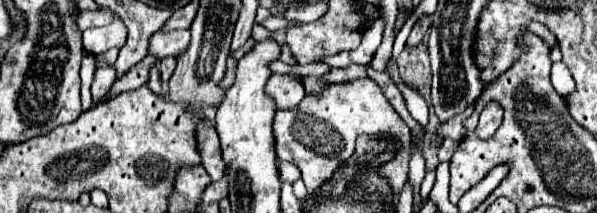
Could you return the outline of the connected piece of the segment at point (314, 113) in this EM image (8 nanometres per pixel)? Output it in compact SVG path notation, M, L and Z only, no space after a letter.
M354 80L344 84L330 84L318 94L306 94L294 110L276 110L274 118L274 148L280 160L292 162L300 168L302 180L310 194L326 196L330 190L326 182L340 170L340 166L354 154L354 142L360 134L368 136L398 136L402 142L400 154L380 168L380 174L390 180L394 194L402 190L408 180L410 162L410 128L396 114L384 98L378 84L372 80Z

